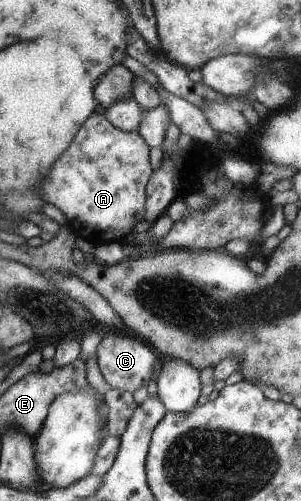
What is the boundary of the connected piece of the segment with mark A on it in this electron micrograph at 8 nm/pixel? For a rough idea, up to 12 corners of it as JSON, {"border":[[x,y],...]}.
{"border":[[93,112],[33,189],[74,237],[145,217],[148,145]]}

